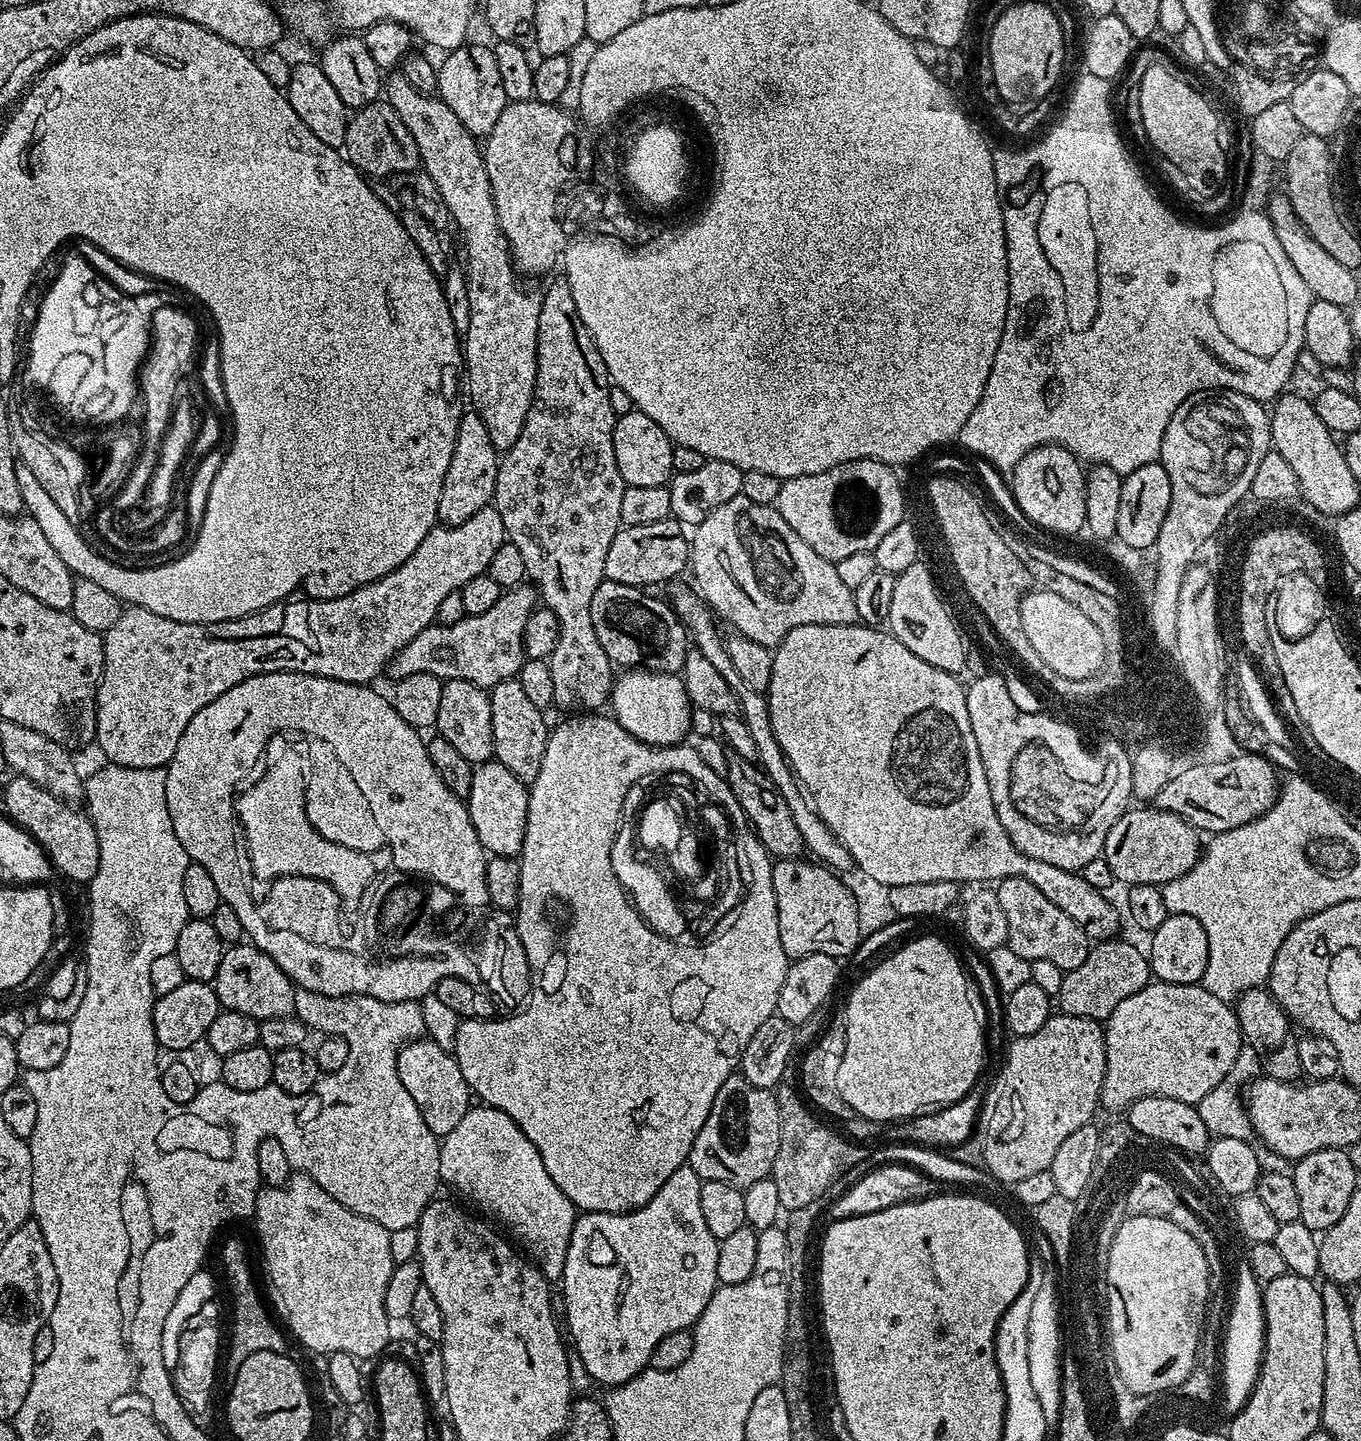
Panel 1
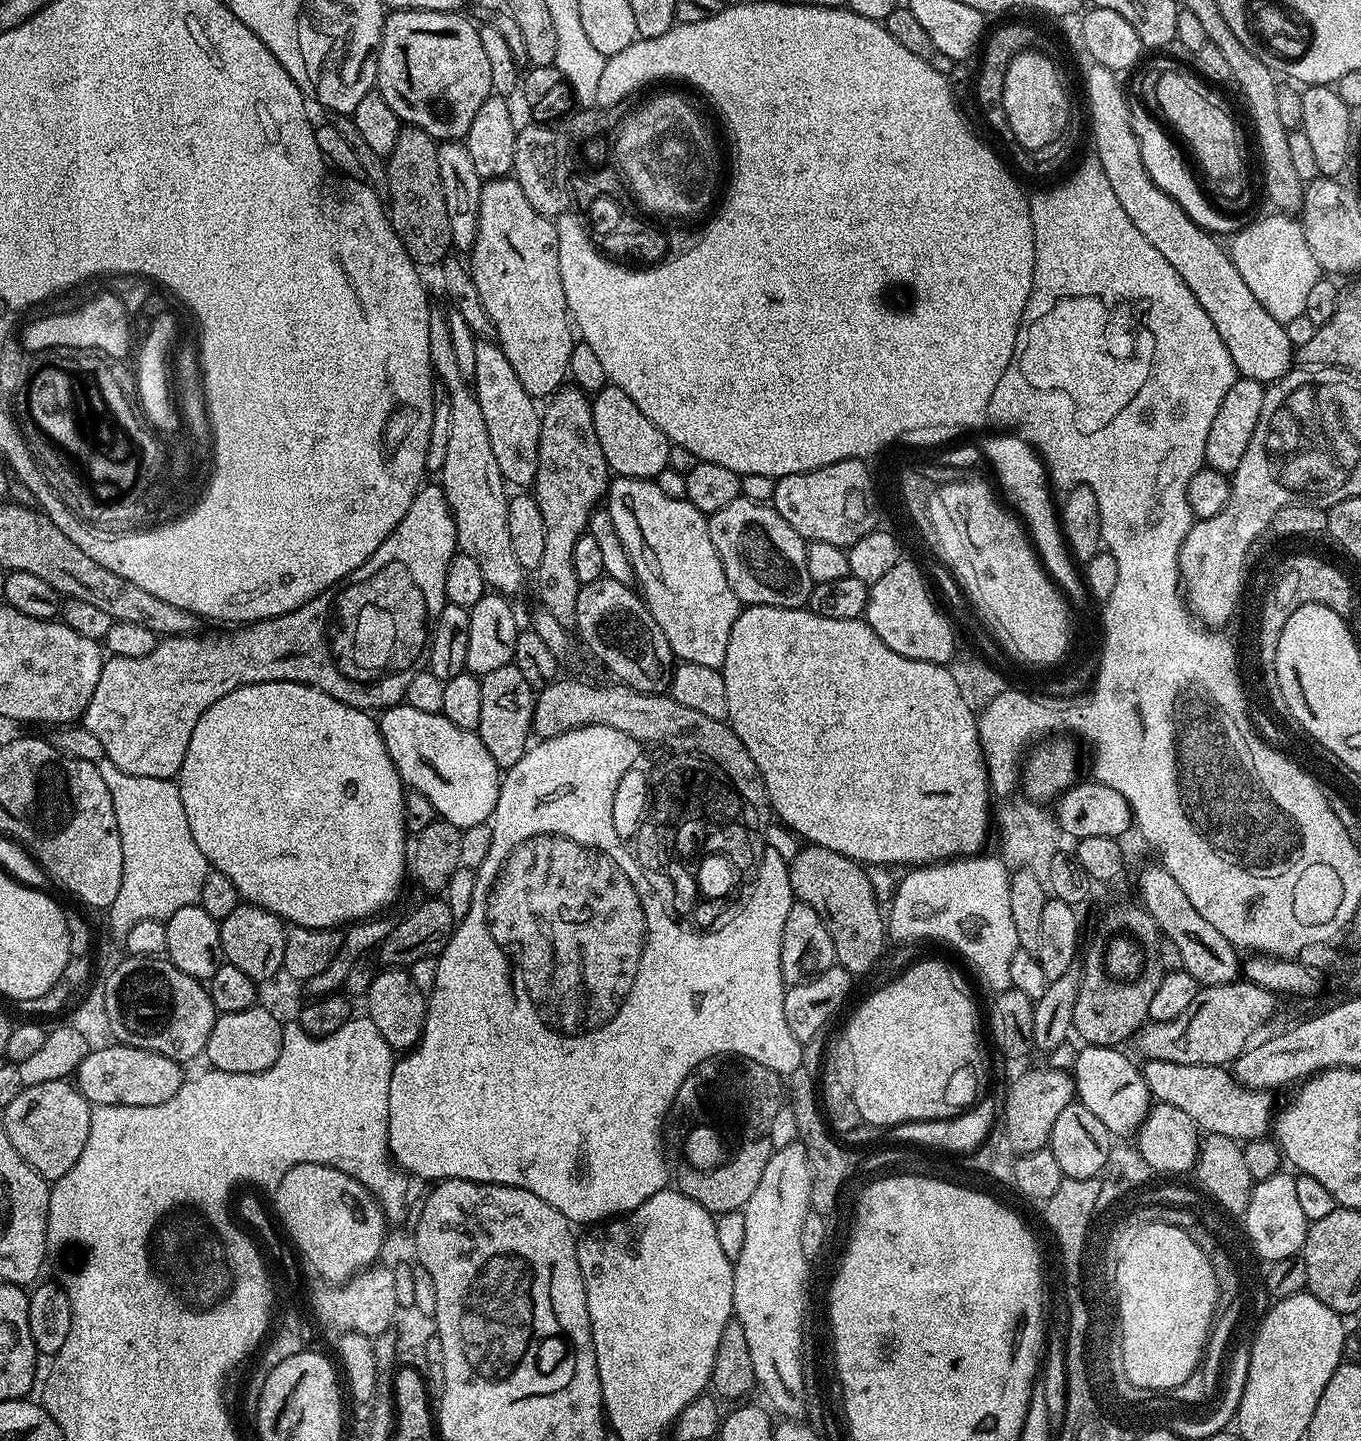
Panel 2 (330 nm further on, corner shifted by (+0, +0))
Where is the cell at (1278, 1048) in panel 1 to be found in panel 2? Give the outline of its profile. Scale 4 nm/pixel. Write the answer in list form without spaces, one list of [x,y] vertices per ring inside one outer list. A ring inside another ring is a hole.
[[[1153,862],[1137,874],[1136,892],[1140,895],[1139,903],[1155,918],[1157,929],[1162,933],[1163,939],[1174,942],[1174,946],[1178,946],[1183,971],[1191,974],[1197,985],[1231,984],[1241,975],[1241,953],[1229,940],[1222,938],[1220,931],[1210,926],[1210,922],[1206,922],[1206,918],[1202,918],[1198,910],[1194,910],[1182,886],[1178,886],[1178,881],[1163,864]]]

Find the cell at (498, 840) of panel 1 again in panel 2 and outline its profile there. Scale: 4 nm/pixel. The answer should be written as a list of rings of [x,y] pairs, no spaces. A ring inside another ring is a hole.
[[[403,702],[383,709],[378,723],[400,779],[408,788],[430,798],[439,819],[461,830],[491,821],[500,793],[502,770],[490,758],[490,750],[486,750],[479,732],[462,730],[462,726],[454,726],[441,713],[422,714],[422,710],[414,710],[414,706]]]

